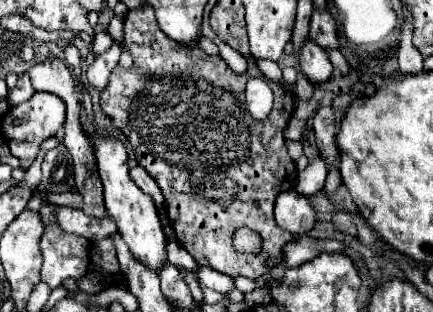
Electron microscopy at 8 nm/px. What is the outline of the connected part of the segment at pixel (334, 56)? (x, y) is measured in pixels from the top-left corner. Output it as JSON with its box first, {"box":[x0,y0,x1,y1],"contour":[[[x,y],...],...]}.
{"box":[328,49,349,76],"contour":[[[339,49],[329,51],[328,57],[334,68],[340,70],[344,76],[349,74],[348,64]]]}

